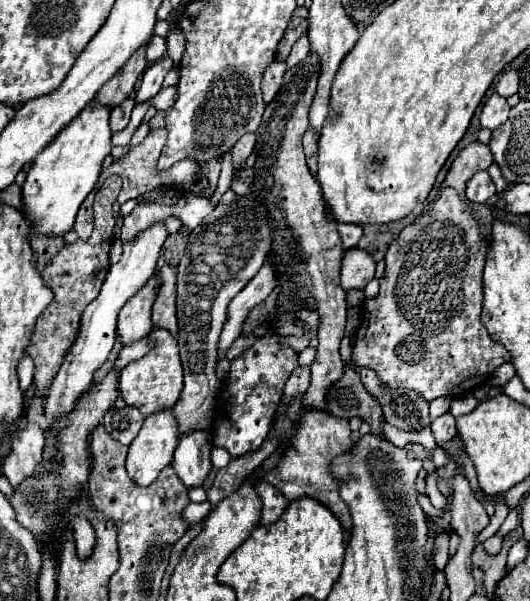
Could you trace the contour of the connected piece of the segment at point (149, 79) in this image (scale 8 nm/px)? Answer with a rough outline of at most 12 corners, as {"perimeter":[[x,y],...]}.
{"perimeter":[[163,56],[151,64],[135,100],[151,100],[159,90],[173,60]]}

